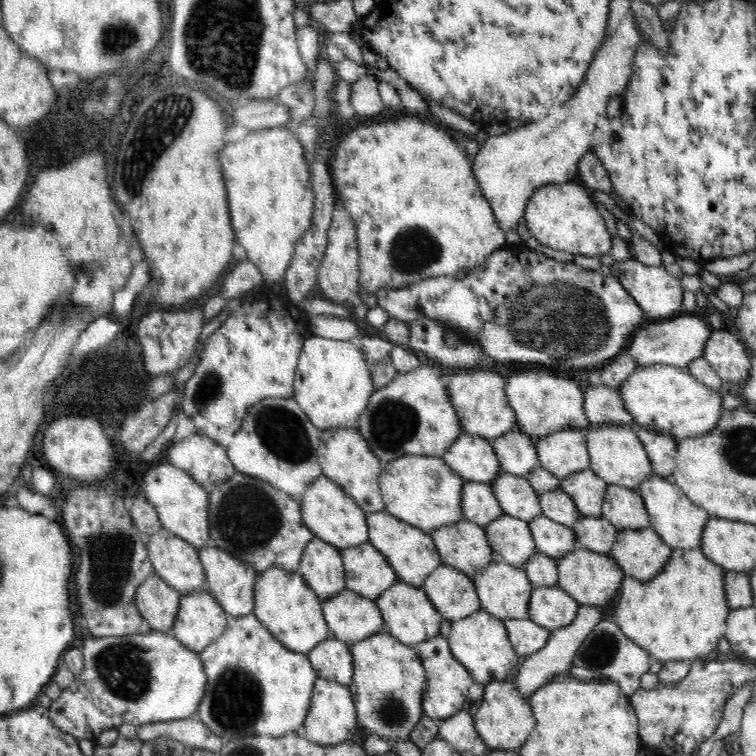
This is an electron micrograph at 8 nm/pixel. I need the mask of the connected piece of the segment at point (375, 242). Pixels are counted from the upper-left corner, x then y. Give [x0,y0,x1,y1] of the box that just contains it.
[331,113,506,295]

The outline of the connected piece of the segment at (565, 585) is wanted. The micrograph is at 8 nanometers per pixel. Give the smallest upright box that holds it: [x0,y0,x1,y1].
[556,548,625,608]

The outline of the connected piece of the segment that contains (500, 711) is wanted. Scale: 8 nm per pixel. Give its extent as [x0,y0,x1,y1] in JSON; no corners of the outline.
[473,682,536,752]

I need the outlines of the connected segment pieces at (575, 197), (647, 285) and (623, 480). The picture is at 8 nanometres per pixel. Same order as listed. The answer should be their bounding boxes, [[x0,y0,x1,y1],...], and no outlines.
[[526,182,613,257],[612,258,684,321],[583,423,654,489]]

